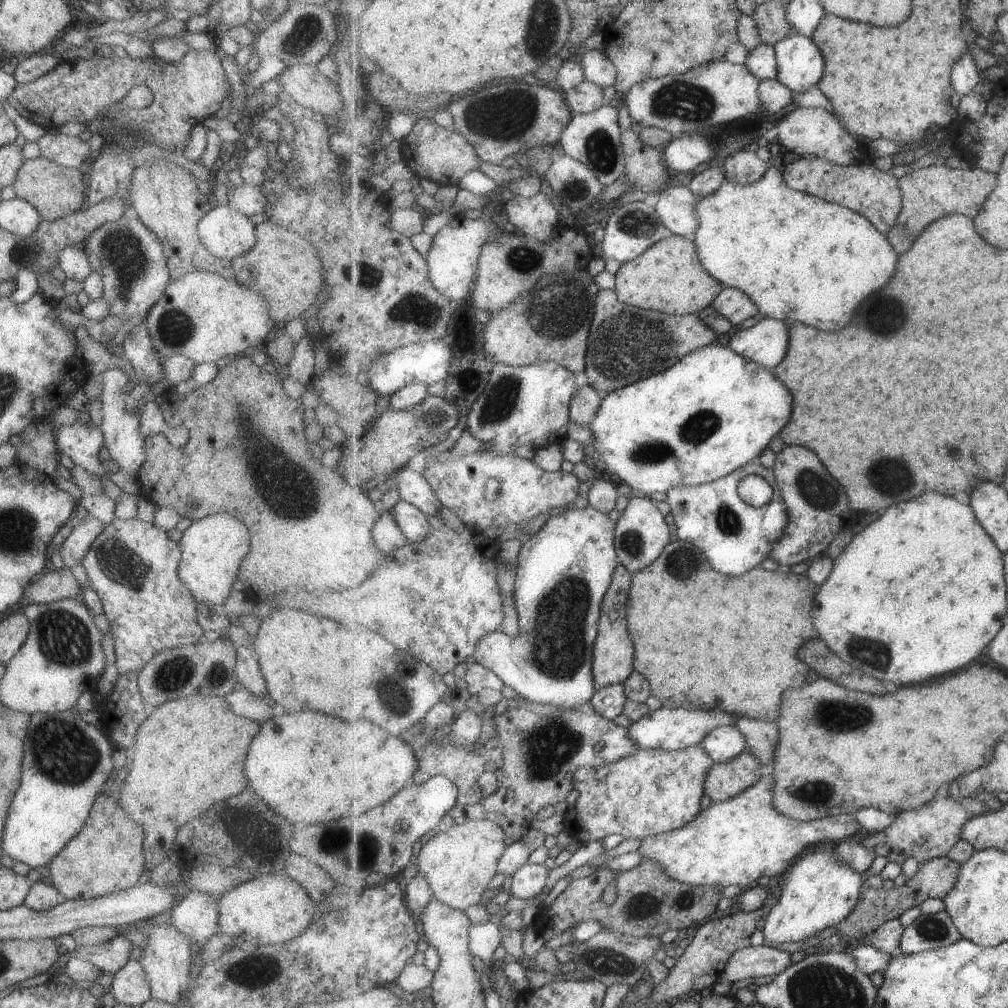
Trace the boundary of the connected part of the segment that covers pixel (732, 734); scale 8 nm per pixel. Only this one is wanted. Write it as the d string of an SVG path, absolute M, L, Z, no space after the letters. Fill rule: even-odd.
M720 726L708 734L700 745L713 757L715 763L725 764L741 756L748 747L748 741L736 726Z

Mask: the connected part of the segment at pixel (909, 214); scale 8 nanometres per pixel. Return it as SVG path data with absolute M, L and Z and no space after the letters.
M944 164L930 165L904 175L900 178L900 187L904 195L902 211L889 232L889 242L899 254L905 254L907 250L911 250L925 226L933 224L936 220L957 213L967 214L971 218L977 216L998 184L997 173L985 172L980 168L950 168Z

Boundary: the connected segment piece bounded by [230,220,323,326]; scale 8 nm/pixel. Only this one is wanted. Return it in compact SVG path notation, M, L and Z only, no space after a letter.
M268 220L254 226L254 236L257 242L253 248L247 254L231 260L233 276L241 286L259 294L267 302L268 318L273 324L282 326L298 318L315 302L319 290L323 290L321 264L317 252L307 240L275 224L269 224Z

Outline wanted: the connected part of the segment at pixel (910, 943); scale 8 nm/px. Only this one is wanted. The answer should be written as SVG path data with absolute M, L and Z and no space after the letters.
M946 910L935 914L921 914L905 929L900 951L919 954L949 946L963 939L959 928Z

